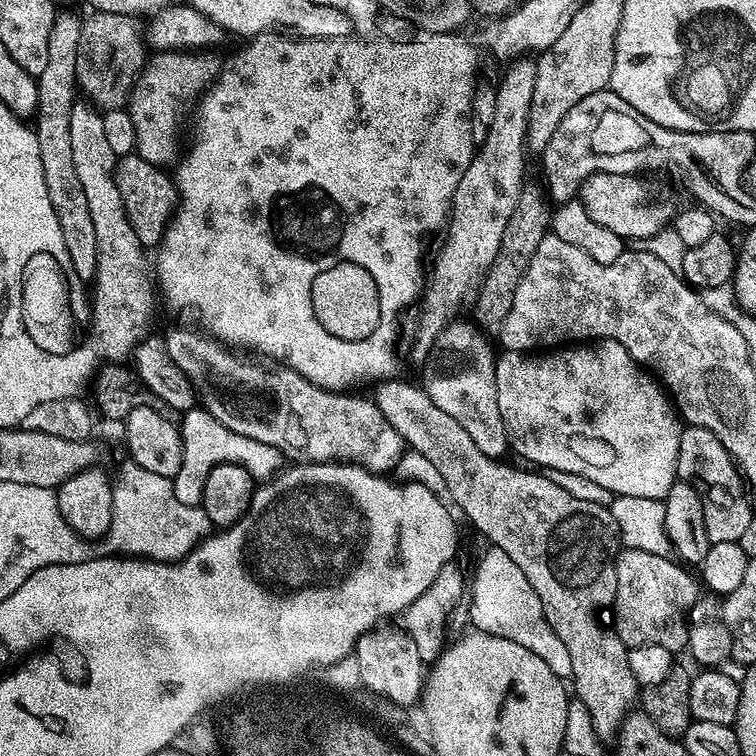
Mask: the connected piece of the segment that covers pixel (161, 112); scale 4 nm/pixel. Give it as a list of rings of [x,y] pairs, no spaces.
[[[160,50],[147,57],[126,105],[137,131],[135,155],[161,166],[171,165],[177,159],[176,131],[180,128],[180,115],[187,110],[188,103],[190,108],[215,82],[222,67],[222,56],[212,51],[216,50]]]

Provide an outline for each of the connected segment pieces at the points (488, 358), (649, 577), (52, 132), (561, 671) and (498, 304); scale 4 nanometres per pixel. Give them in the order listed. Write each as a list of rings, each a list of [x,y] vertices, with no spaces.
[[[459,320],[447,324],[429,350],[428,359],[422,365],[422,387],[434,406],[446,410],[446,414],[474,438],[474,446],[478,446],[482,454],[500,458],[505,455],[504,451],[509,451],[510,441],[498,414],[497,353],[492,352],[489,337],[475,323]]]
[[[624,548],[617,554],[618,590],[614,605],[614,631],[627,648],[666,646],[666,650],[674,654],[680,654],[680,651],[683,653],[687,649],[690,623],[687,612],[696,604],[698,580],[683,568],[683,563],[677,563],[668,556],[633,548]]]
[[[61,11],[50,26],[50,47],[46,57],[46,70],[36,82],[38,102],[34,113],[34,131],[38,138],[38,154],[42,154],[42,172],[46,174],[46,192],[59,214],[59,224],[66,229],[65,239],[74,254],[80,274],[95,277],[97,264],[97,238],[90,215],[90,202],[82,190],[82,181],[74,166],[74,153],[70,146],[71,114],[77,103],[76,59],[82,20],[72,12]]]
[[[489,547],[488,553],[476,568],[476,577],[470,580],[470,600],[472,596],[472,624],[478,632],[494,634],[498,638],[510,638],[518,646],[526,646],[530,654],[538,654],[550,670],[561,678],[571,677],[570,654],[566,645],[558,639],[558,634],[546,622],[542,602],[534,594],[534,586],[526,582],[526,574],[518,570],[518,565],[510,559],[510,554],[501,548]]]
[[[532,182],[525,183],[518,206],[514,206],[514,211],[508,219],[504,234],[502,234],[501,246],[498,254],[494,258],[488,272],[481,279],[474,308],[475,323],[490,336],[499,335],[502,322],[510,312],[514,302],[514,290],[518,282],[522,280],[522,275],[529,268],[530,259],[534,256],[542,238],[548,235],[551,229],[551,213],[549,197],[545,189],[540,188]]]

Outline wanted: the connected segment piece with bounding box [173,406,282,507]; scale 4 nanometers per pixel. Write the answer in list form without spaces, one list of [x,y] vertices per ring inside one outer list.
[[[197,406],[183,413],[178,427],[184,449],[182,466],[176,471],[173,486],[179,501],[187,506],[194,507],[203,501],[206,478],[210,470],[219,464],[241,464],[256,482],[267,482],[281,471],[282,453],[277,448],[227,429],[218,418],[211,415],[207,407]]]

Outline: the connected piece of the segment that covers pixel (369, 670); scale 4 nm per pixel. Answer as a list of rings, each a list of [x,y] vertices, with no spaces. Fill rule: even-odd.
[[[377,626],[364,632],[356,639],[354,655],[356,656],[359,669],[361,670],[360,683],[364,688],[368,687],[370,691],[377,692],[377,697],[389,700],[401,706],[407,706],[421,699],[424,682],[426,679],[426,662],[418,654],[418,646],[414,646],[414,638],[410,638],[410,634],[405,632],[403,627],[384,628],[388,626]]]

